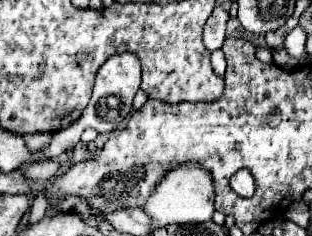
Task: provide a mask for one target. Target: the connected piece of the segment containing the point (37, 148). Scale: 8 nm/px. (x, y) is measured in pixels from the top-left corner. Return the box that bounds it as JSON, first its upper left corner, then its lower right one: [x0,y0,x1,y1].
[25,134,51,152]

